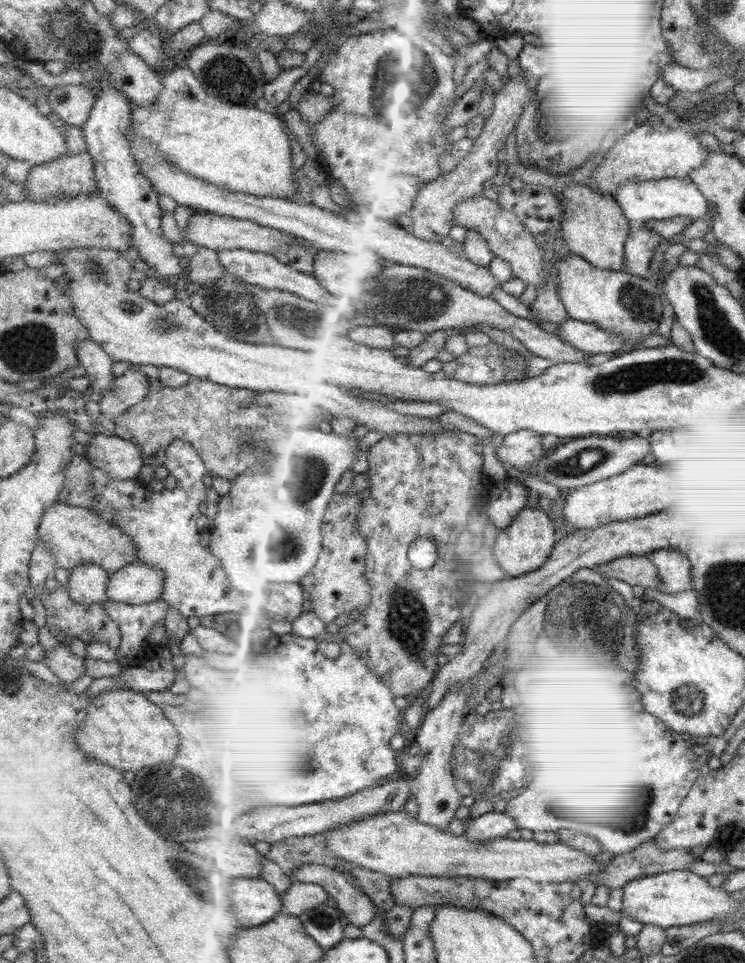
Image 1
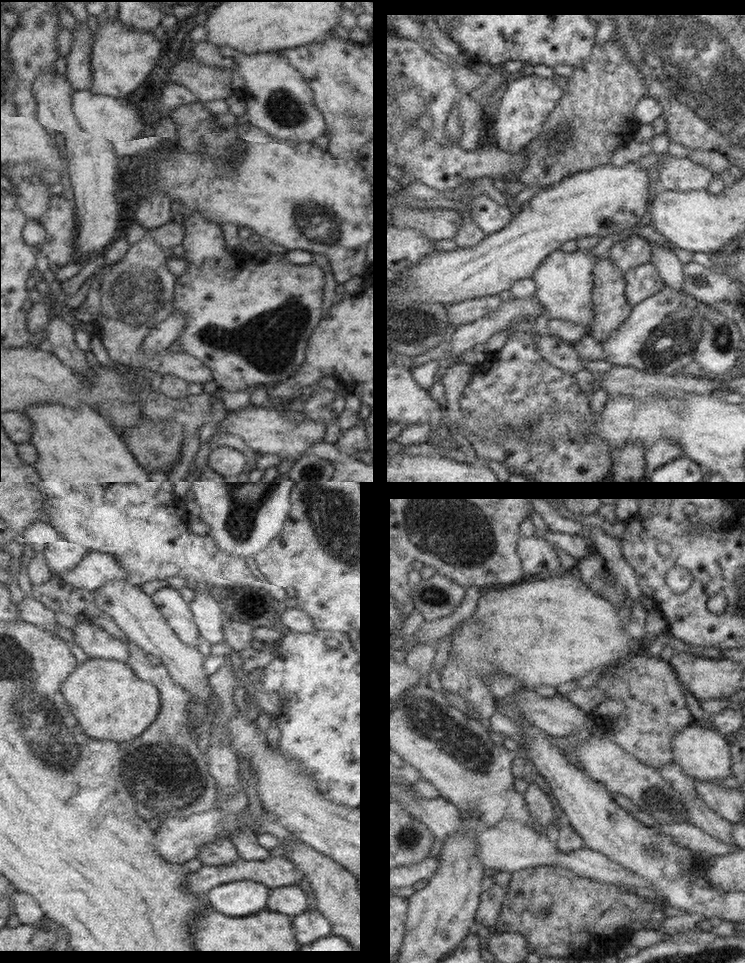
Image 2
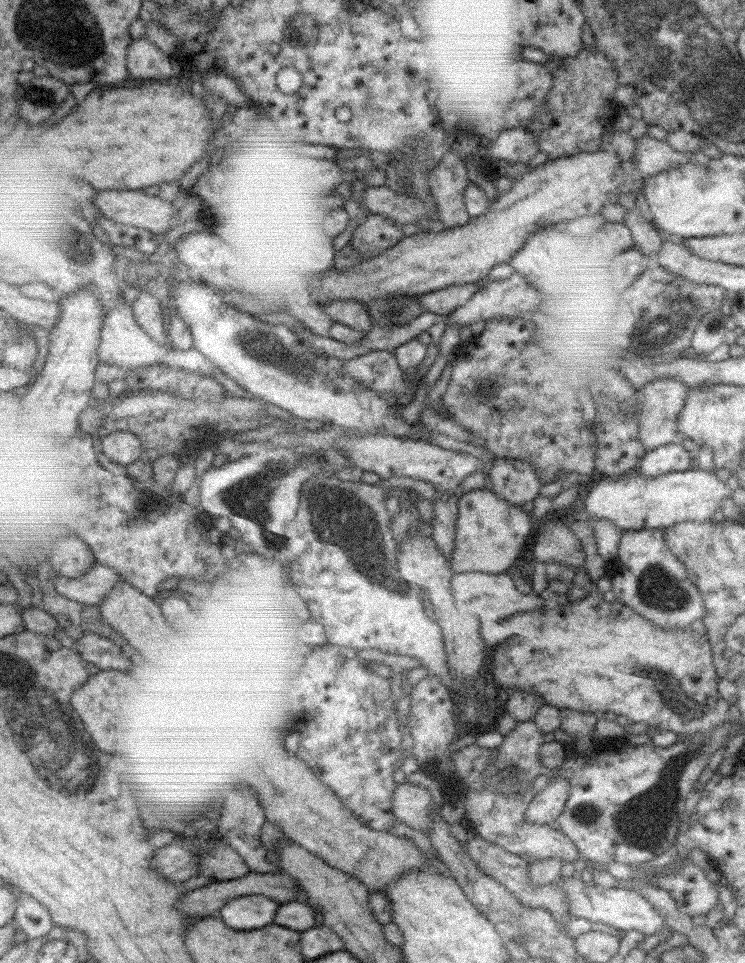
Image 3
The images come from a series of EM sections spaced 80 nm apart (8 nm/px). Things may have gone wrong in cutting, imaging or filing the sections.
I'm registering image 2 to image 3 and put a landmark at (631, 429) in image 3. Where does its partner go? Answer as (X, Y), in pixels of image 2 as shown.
(645, 446)

